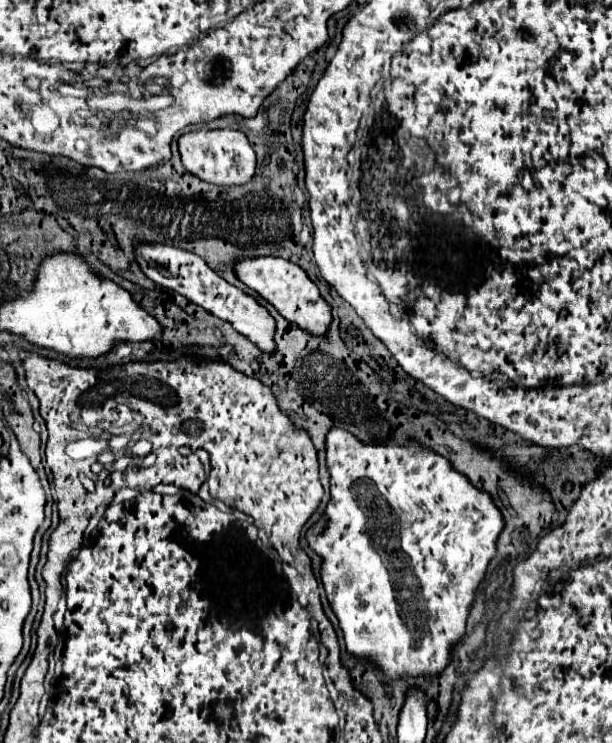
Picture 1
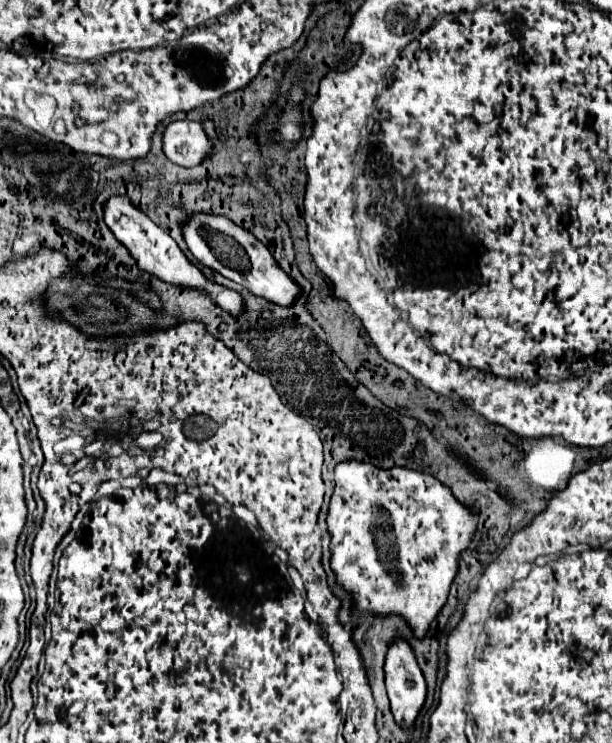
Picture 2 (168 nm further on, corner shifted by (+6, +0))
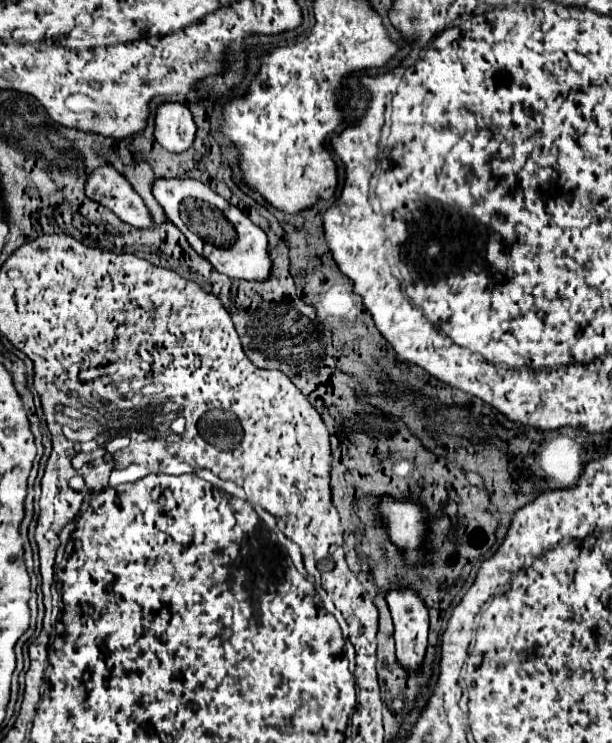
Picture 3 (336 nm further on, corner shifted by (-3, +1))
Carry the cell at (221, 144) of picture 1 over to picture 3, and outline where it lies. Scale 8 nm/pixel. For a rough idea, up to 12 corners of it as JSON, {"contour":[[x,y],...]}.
{"contour":[[178,102],[156,112],[156,140],[184,152],[196,140],[192,112]]}

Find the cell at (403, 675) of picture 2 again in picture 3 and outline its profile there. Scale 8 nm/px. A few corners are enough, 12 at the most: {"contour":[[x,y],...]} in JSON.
{"contour":[[410,588],[388,592],[398,664],[420,672],[428,610]]}

